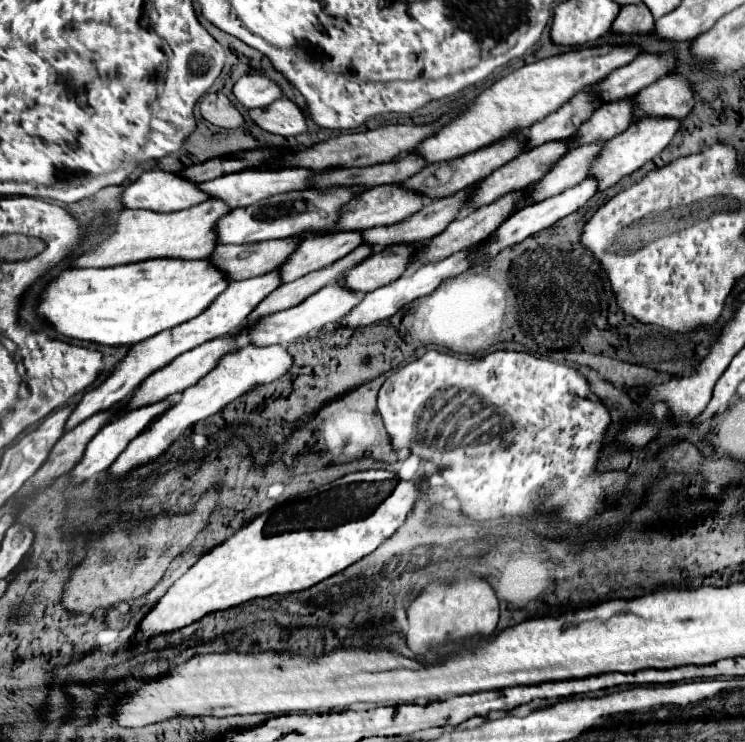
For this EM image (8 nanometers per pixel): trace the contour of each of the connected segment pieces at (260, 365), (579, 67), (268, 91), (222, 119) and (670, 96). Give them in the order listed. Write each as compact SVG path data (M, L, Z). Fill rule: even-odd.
M245 346L243 350L225 356L215 370L211 370L205 378L201 378L195 386L187 388L183 392L183 398L179 400L179 404L175 404L171 410L167 410L165 414L161 414L145 432L141 432L133 442L129 442L127 450L113 462L111 466L111 474L115 478L127 474L131 468L139 466L139 464L147 464L151 460L155 460L157 456L161 456L173 440L177 440L189 426L193 426L195 422L209 418L213 414L217 414L223 406L227 406L229 402L233 402L235 398L239 398L241 394L247 394L249 390L253 390L259 384L269 384L273 380L277 380L279 376L283 376L289 368L291 368L291 356L287 354L287 348L283 346L267 346L267 348L257 348L257 346Z
M633 46L583 48L551 56L535 64L527 64L519 70L513 70L507 76L499 78L491 88L483 90L473 102L469 102L447 124L443 124L433 136L425 138L413 152L421 156L427 164L447 162L465 156L469 152L477 152L479 148L491 146L503 138L515 136L517 132L525 132L531 128L531 124L559 110L577 92L603 80L615 68L635 60L639 52L641 50ZM475 126L479 126L479 130L473 130Z
M243 76L233 86L235 104L243 108L263 108L281 98L281 88L265 76Z
M207 94L201 100L201 116L219 128L239 128L243 114L223 94Z
M677 74L663 76L633 96L633 122L643 118L685 118L695 104L691 86Z

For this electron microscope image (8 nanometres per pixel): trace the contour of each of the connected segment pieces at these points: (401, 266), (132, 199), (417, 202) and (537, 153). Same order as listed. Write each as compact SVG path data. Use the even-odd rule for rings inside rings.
M395 244L385 248L379 254L371 254L363 264L357 264L343 276L343 286L351 292L371 292L381 288L393 280L397 280L409 266L413 258L415 246L409 244Z
M163 170L143 172L119 196L123 208L143 208L151 212L185 210L205 200L207 196L199 192L197 184Z
M389 184L389 186L377 186L371 190L365 190L363 194L359 194L355 200L351 200L351 204L343 206L343 212L339 212L339 228L331 228L331 232L339 232L339 230L367 230L373 226L389 226L395 222L401 222L403 218L415 214L419 208L423 208L425 200L411 192L405 190L397 184Z
M557 140L557 142L547 142L539 148L533 148L529 152L521 152L515 160L507 162L503 168L497 168L491 176L483 178L479 182L479 192L475 192L475 200L471 202L471 208L481 208L481 206L487 206L487 204L493 204L495 198L499 200L501 196L509 194L509 192L517 192L517 190L525 190L529 188L531 184L535 184L537 180L541 180L555 164L561 156L565 156L569 152L569 140Z

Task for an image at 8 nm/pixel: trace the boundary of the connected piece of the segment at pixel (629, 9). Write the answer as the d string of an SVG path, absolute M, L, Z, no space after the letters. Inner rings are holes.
M639 4L639 6L623 6L619 16L615 18L613 26L611 26L611 32L613 34L619 34L619 36L625 36L625 34L649 34L653 30L653 16L651 12Z

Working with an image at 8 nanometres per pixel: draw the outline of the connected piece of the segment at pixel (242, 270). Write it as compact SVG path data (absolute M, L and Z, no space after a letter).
M299 238L267 240L261 244L231 244L219 246L207 260L215 262L215 268L227 272L227 280L247 280L263 276L281 266L281 262L299 246Z

